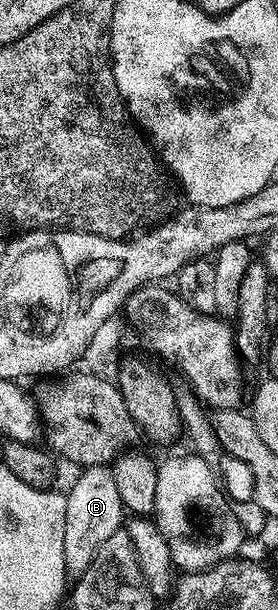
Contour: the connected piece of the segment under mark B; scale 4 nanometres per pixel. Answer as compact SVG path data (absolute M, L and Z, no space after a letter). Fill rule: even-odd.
M100 464L78 471L77 481L64 493L67 502L67 522L63 526L63 558L65 575L69 578L82 576L91 566L91 558L111 534L122 531L123 505L119 498L119 489L115 486L112 467Z

